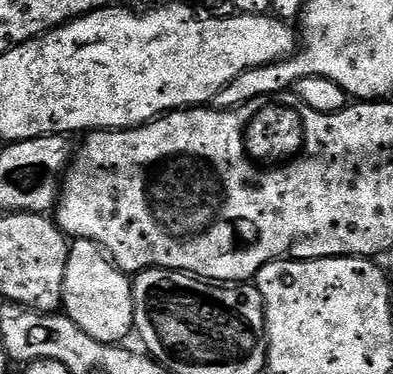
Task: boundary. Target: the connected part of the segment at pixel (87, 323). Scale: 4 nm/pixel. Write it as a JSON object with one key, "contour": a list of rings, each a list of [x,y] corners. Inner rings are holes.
{"contour":[[[92,241],[70,242],[65,267],[62,308],[81,331],[93,335],[101,343],[117,345],[126,342],[135,328],[135,304],[131,290],[133,281],[114,265],[111,258]]]}

